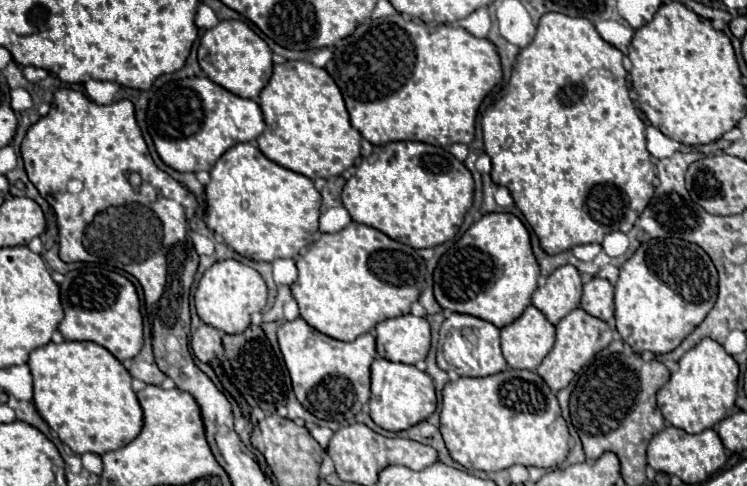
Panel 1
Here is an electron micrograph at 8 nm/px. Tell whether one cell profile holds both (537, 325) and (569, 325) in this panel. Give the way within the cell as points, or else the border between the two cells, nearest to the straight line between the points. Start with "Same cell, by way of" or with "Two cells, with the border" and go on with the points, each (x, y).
Two cells, with the border (536, 371), (538, 369), (538, 366), (540, 366), (540, 364), (542, 363), (542, 360), (552, 351), (552, 348), (554, 347), (555, 325)

